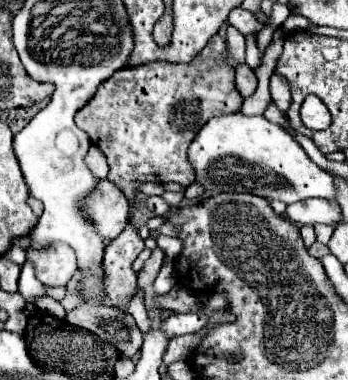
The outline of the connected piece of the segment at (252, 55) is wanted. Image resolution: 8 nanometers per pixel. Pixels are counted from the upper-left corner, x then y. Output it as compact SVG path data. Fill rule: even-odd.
M248 35L246 41L248 41L248 49L246 49L246 65L248 65L250 69L256 71L256 69L260 67L260 63L262 63L262 59L260 59L260 51L258 51L256 41L254 41L252 35Z

